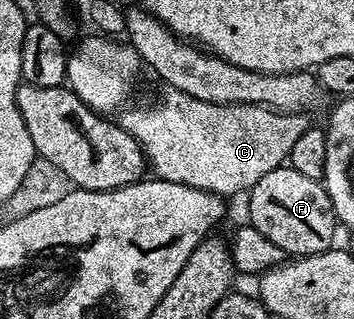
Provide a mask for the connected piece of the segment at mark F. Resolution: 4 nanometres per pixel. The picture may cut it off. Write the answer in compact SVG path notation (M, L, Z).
M289 165L272 169L272 173L264 173L260 181L250 188L249 226L254 227L272 245L276 245L290 257L306 258L316 253L331 250L338 222L332 209L332 201L328 197L325 186L312 177L304 177Z

